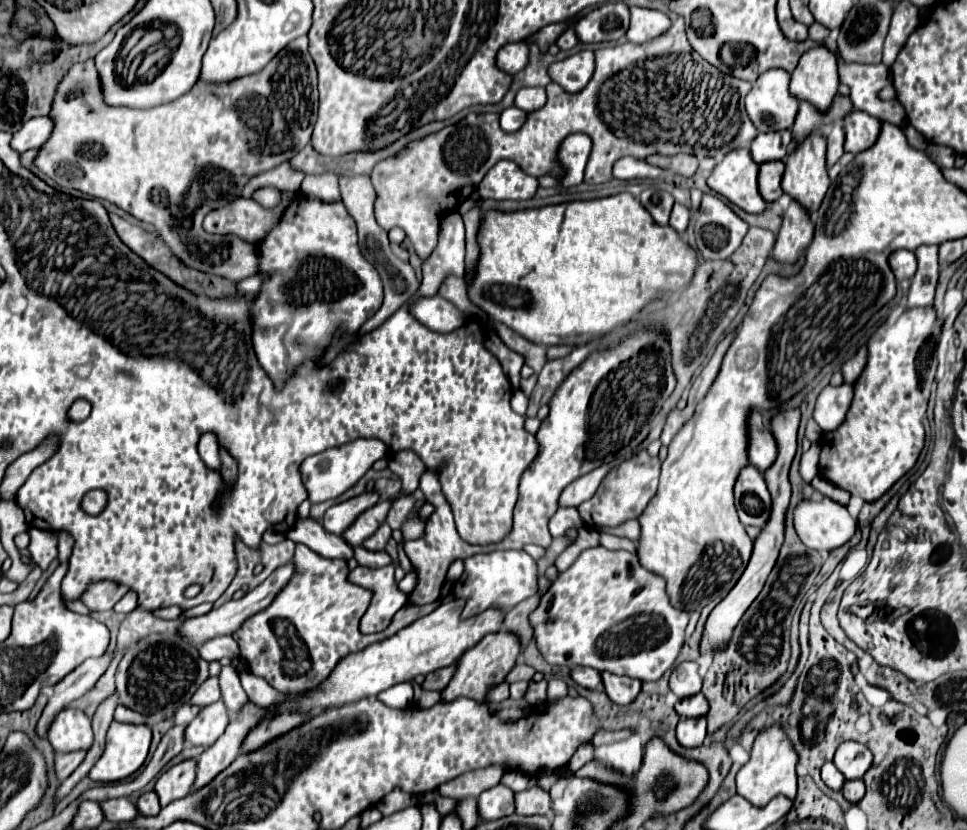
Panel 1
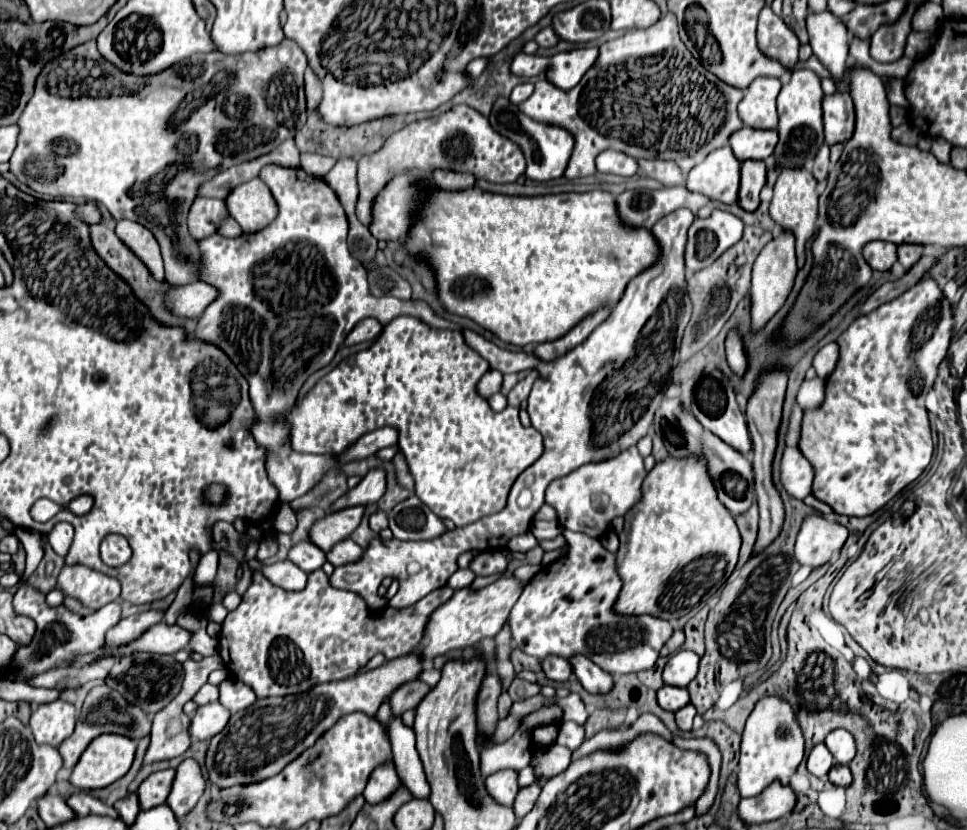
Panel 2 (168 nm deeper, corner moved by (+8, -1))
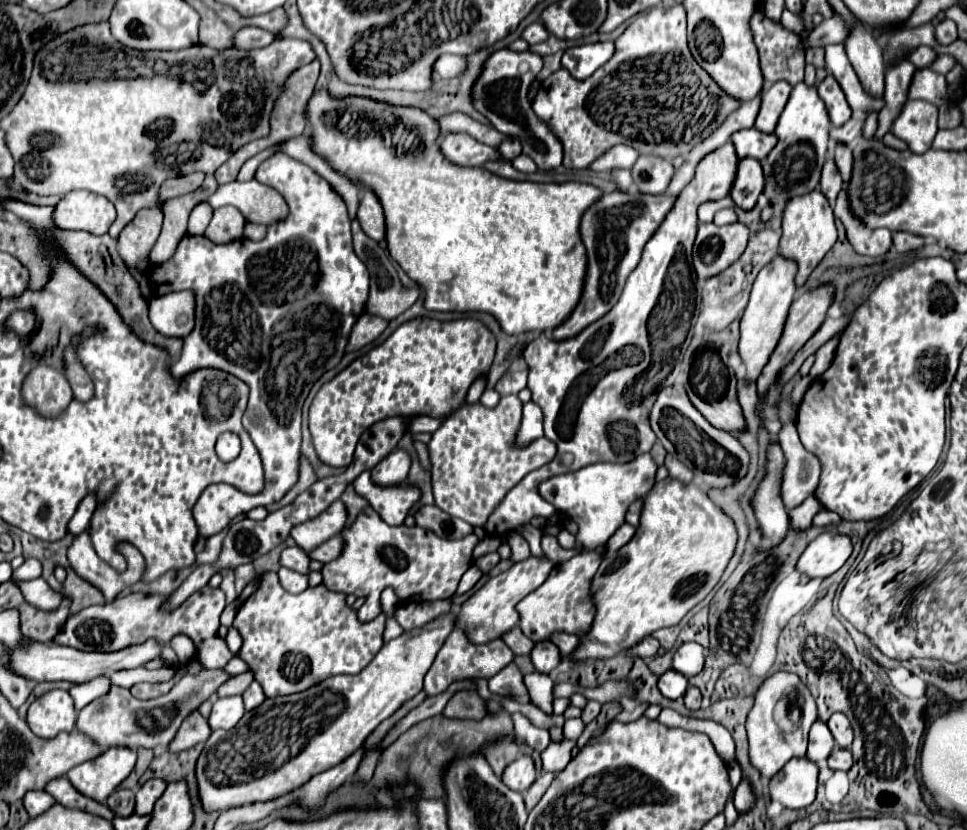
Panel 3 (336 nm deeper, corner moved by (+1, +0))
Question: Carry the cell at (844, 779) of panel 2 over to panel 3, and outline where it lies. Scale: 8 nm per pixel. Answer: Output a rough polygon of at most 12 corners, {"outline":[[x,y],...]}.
{"outline":[[835,748],[827,764],[831,770],[849,772],[851,750]]}

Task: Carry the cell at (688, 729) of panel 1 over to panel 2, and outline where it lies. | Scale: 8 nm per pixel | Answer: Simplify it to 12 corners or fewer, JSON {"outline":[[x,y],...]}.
{"outline":[[692,703],[676,711],[676,723],[682,731],[692,729],[696,709]]}

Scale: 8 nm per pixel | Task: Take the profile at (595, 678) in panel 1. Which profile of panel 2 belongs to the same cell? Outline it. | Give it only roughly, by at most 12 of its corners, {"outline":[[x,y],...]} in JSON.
{"outline":[[550,655],[542,659],[542,671],[552,681],[572,675],[570,663]]}

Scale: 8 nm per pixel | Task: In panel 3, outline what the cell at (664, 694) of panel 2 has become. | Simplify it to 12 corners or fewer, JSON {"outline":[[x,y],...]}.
{"outline":[[669,670],[659,690],[669,700],[683,698],[689,686],[683,674]]}

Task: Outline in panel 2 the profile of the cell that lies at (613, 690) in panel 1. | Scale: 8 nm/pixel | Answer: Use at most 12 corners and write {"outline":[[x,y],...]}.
{"outline":[[568,659],[572,673],[590,693],[606,693],[612,675],[590,659]]}

